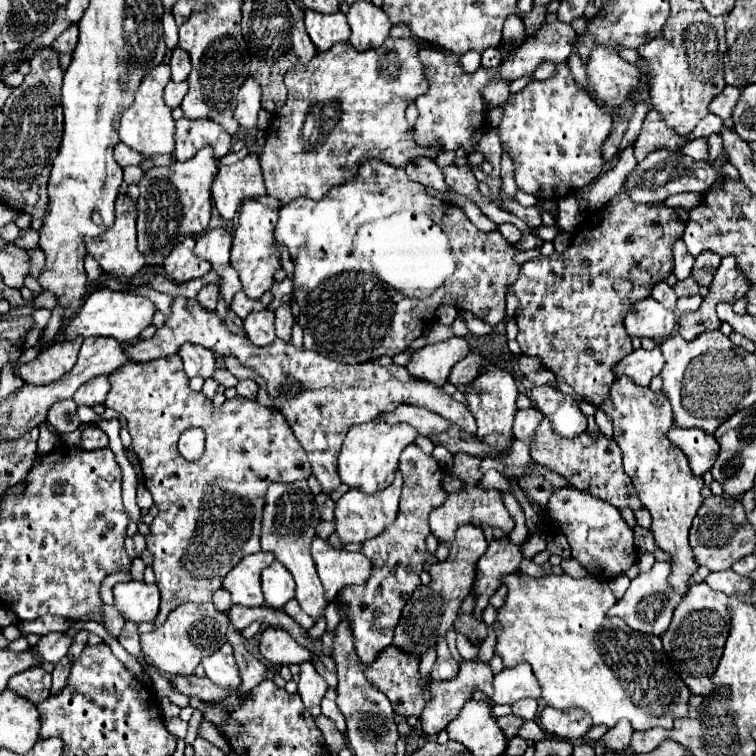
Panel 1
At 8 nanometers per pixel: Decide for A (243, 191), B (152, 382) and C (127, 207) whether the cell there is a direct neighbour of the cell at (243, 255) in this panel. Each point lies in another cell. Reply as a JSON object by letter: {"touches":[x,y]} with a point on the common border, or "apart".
{"A":{"touches":[246,199]},"B":"apart","C":"apart"}

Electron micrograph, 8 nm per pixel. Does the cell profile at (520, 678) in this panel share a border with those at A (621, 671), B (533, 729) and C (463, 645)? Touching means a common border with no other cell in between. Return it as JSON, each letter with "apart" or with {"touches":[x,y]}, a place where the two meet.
{"A":{"touches":[532,672]},"B":"apart","C":"apart"}

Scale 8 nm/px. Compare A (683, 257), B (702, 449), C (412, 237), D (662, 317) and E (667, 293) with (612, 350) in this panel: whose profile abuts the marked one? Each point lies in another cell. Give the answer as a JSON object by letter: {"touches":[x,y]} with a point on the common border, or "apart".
{"A":{"touches":[672,254]},"B":"apart","C":{"touches":[515,279]},"D":{"touches":[626,315]},"E":{"touches":[654,285]}}

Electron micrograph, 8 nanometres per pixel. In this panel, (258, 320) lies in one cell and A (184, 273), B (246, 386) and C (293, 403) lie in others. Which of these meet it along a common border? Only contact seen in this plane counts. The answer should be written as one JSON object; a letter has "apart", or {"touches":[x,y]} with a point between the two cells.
{"A":"apart","B":"apart","C":{"touches":[257,344]}}

